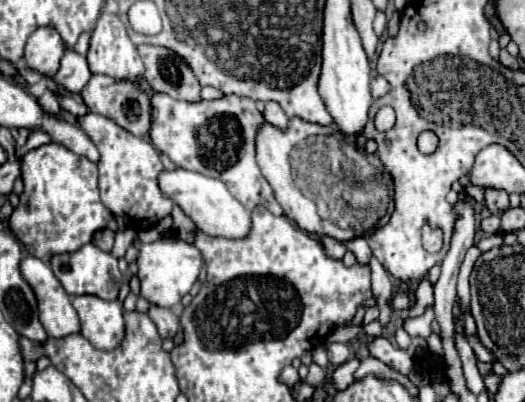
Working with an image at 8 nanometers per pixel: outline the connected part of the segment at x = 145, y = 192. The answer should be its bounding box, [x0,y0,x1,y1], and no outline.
[79,114,173,230]

